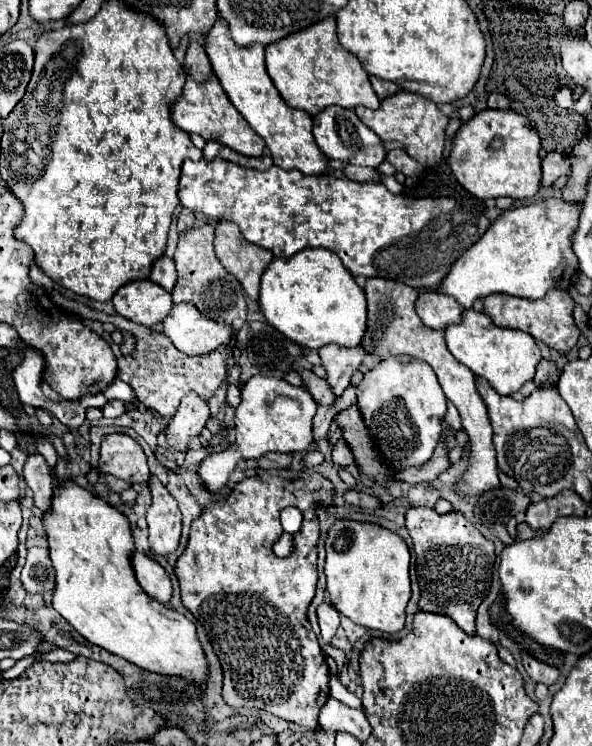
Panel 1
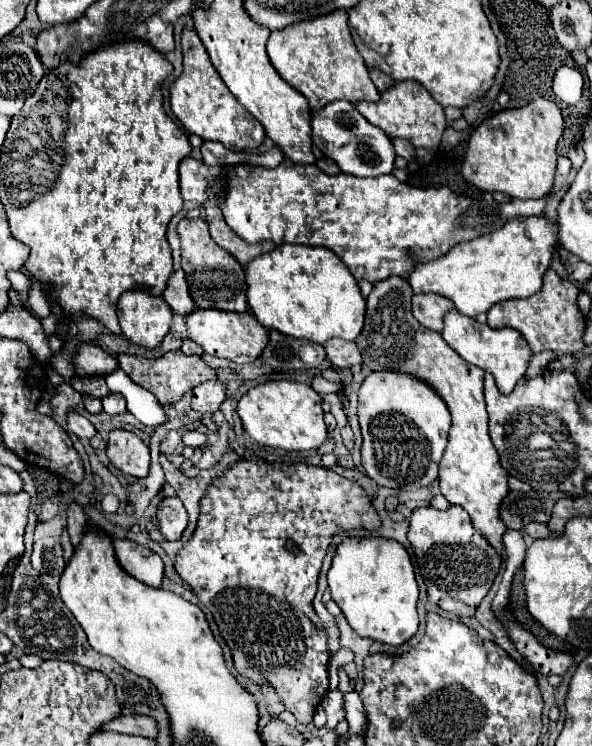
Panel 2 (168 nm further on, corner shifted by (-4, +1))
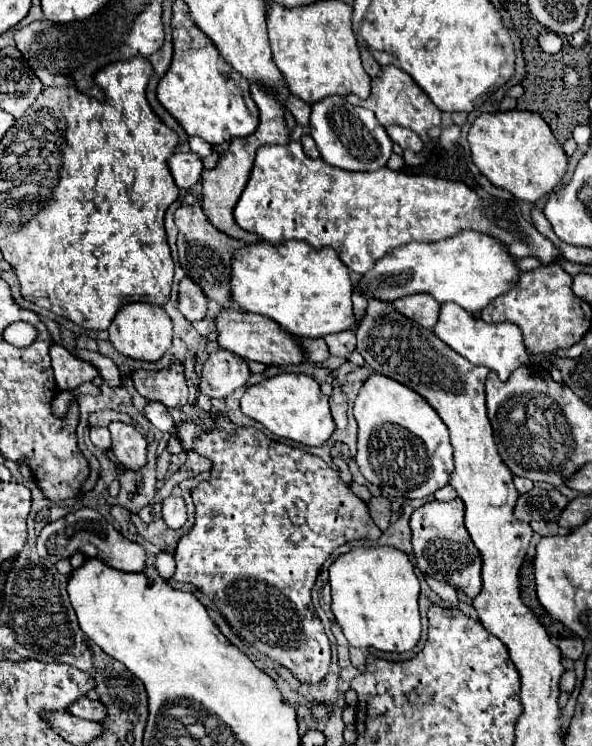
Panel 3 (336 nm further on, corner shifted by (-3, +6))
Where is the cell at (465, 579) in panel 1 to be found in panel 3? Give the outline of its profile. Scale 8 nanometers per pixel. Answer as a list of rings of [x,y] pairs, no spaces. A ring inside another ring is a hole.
[[[455,498],[453,502],[437,502],[431,500],[417,508],[411,516],[411,532],[413,532],[413,554],[415,562],[425,576],[431,576],[439,582],[445,582],[457,590],[461,590],[467,598],[475,598],[481,592],[481,554],[475,548],[465,524],[463,524],[465,506],[463,500]]]

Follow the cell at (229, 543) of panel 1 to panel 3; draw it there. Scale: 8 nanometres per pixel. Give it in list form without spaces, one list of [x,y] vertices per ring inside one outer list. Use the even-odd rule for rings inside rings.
[[[183,424],[179,426],[179,438],[181,438],[181,444],[185,450],[195,450],[199,452],[201,456],[209,458],[213,462],[213,468],[211,468],[211,478],[203,484],[199,484],[197,488],[193,488],[191,496],[193,496],[193,502],[195,502],[195,524],[193,528],[189,530],[189,534],[185,534],[177,548],[175,548],[175,562],[177,562],[177,570],[173,574],[173,580],[177,582],[191,582],[193,586],[197,586],[205,596],[209,596],[217,608],[221,610],[221,614],[229,620],[231,628],[243,638],[247,640],[251,646],[255,646],[261,654],[265,654],[267,658],[271,658],[273,662],[285,666],[301,684],[317,684],[329,670],[329,662],[331,662],[331,650],[329,650],[329,638],[323,630],[323,624],[321,620],[317,618],[315,614],[315,608],[311,604],[311,590],[313,590],[313,584],[315,584],[315,578],[323,566],[323,562],[327,560],[327,556],[341,544],[345,542],[351,542],[351,540],[359,540],[359,538],[371,538],[371,540],[377,540],[381,536],[381,530],[375,526],[373,518],[369,516],[369,510],[367,510],[367,504],[357,498],[349,486],[341,480],[339,472],[333,470],[331,466],[327,466],[321,458],[301,450],[301,448],[293,448],[293,446],[287,446],[287,444],[281,444],[277,440],[271,440],[267,438],[261,430],[257,428],[239,428],[235,430],[233,434],[225,432],[225,430],[213,430],[213,432],[201,432],[195,424]]]

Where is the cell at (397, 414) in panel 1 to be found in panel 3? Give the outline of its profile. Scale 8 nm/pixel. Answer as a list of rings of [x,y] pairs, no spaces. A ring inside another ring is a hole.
[[[371,374],[357,394],[353,414],[358,424],[355,460],[367,482],[395,498],[427,498],[447,484],[453,468],[447,426],[423,396],[387,376]]]

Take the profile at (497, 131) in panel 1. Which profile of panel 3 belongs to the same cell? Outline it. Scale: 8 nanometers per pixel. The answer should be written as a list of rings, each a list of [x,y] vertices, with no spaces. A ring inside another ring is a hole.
[[[527,110],[485,112],[475,118],[469,130],[471,158],[479,172],[497,188],[509,190],[515,198],[537,202],[553,192],[567,170],[567,156],[555,140],[549,124]]]

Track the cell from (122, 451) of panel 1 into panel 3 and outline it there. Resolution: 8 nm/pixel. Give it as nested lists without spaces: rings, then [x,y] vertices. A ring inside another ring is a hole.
[[[111,422],[111,452],[119,460],[119,464],[127,470],[139,470],[147,464],[147,440],[145,436],[131,424]]]

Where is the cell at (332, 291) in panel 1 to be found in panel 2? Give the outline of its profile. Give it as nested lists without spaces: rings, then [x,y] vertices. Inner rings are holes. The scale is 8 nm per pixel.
[[[278,245],[246,265],[246,285],[248,305],[266,329],[320,345],[332,337],[354,341],[362,331],[366,301],[348,267],[330,249]]]

